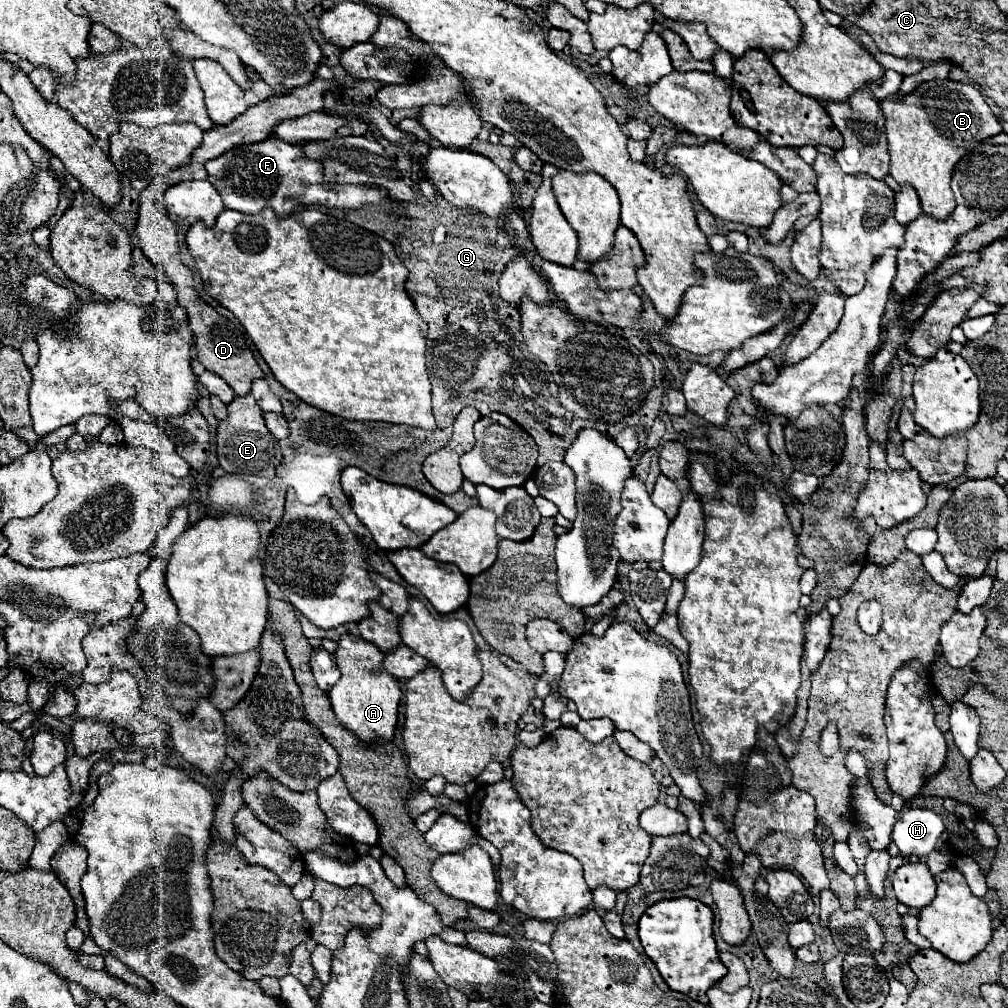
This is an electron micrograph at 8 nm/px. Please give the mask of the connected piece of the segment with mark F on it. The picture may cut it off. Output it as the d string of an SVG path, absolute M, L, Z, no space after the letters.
M275 137L229 149L217 159L207 161L205 169L209 173L209 183L223 197L225 207L243 213L259 213L263 207L273 207L279 217L287 217L301 207L317 203L321 207L357 209L363 203L379 203L385 207L385 203L391 201L385 193L379 193L379 189L363 189L363 185L323 185L323 181L319 181L323 169L319 169L315 161L307 161L299 145Z

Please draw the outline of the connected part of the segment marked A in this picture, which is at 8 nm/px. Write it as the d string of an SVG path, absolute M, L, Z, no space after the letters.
M341 635L341 639L337 641L335 663L341 671L341 681L337 681L337 685L329 691L331 707L337 719L343 721L343 725L357 737L363 737L363 741L391 741L397 725L401 687L399 681L383 669L383 657L385 653L373 643L367 643L363 637Z

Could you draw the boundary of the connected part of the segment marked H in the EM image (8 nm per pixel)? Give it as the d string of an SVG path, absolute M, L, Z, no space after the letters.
M907 809L893 827L893 843L905 857L923 857L937 847L943 831L945 827L937 813L929 809Z

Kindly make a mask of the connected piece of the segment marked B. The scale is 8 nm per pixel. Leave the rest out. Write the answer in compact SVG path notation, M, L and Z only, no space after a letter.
M951 79L927 81L927 83L919 85L919 89L911 91L909 95L903 95L903 97L889 95L887 99L883 99L879 103L879 107L885 117L885 133L887 133L887 141L889 141L889 153L891 153L891 171L889 171L891 177L899 185L903 185L903 183L913 185L919 195L923 213L941 221L943 217L947 217L947 213L951 209L955 209L955 197L949 187L953 167L963 157L963 153L969 153L975 145L979 145L979 141L993 137L995 133L1001 133L1003 131L1001 123L997 121L991 107L985 103L983 95L979 93L979 89L975 85L957 83Z

